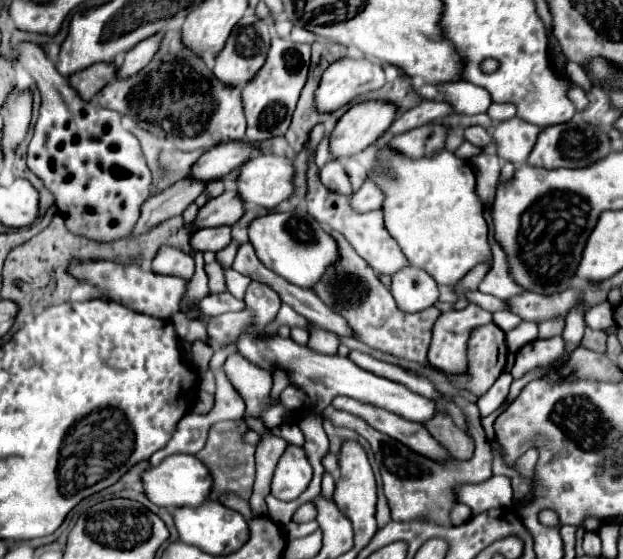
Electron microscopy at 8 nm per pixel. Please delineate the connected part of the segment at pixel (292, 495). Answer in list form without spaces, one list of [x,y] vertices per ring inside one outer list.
[[[287,444],[273,474],[271,494],[279,500],[295,500],[305,492],[311,478],[313,478],[313,468],[303,448]]]

